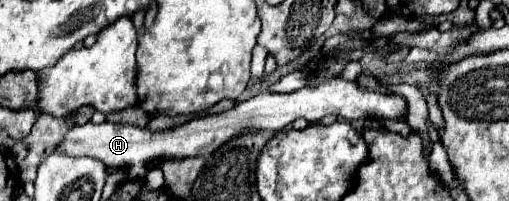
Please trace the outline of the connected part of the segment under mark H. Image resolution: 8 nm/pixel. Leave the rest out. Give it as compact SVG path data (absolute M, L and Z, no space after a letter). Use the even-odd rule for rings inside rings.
M334 78L328 82L318 84L316 88L304 86L296 92L290 94L258 94L246 102L236 104L234 108L214 114L214 116L204 116L204 118L194 118L190 122L184 122L180 126L168 128L168 130L150 130L148 126L130 126L130 124L114 124L114 122L86 122L82 126L72 126L66 138L62 140L60 148L66 154L74 156L92 156L100 162L104 162L110 168L126 168L130 180L138 178L144 180L148 174L148 164L152 160L184 160L184 158L194 158L194 156L204 156L212 154L218 150L224 142L228 142L232 136L238 136L246 130L270 130L278 132L284 126L292 124L296 118L306 118L308 122L318 122L320 118L336 114L338 118L346 120L358 120L358 118L386 118L386 120L406 120L408 118L408 102L400 94L382 94L368 90L360 86L358 82L348 82L342 78Z

